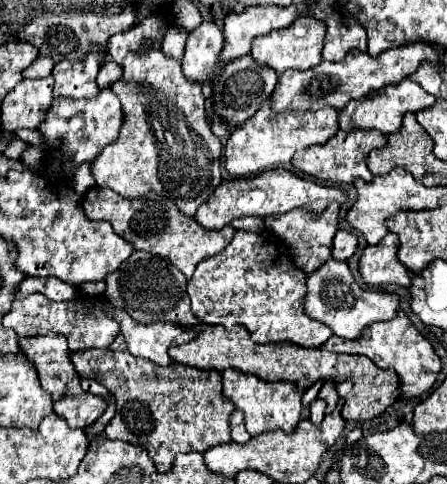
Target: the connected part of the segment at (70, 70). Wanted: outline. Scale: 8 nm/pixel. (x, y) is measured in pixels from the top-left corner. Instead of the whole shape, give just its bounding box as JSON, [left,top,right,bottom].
[53,45,101,99]

